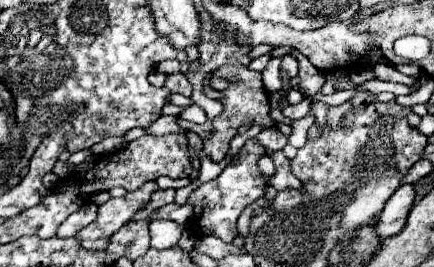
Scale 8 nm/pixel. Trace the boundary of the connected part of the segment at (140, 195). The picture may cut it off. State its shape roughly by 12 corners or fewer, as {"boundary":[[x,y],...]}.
{"boundary":[[148,182],[98,208],[78,240],[110,238],[150,202]]}

